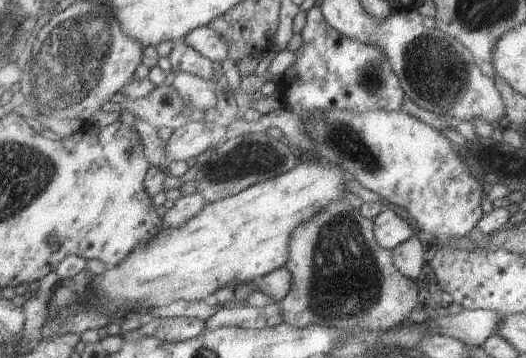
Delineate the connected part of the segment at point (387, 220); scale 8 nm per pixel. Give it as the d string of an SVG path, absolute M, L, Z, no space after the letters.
M388 208L373 220L373 225L377 243L388 250L394 250L415 235L410 223Z

